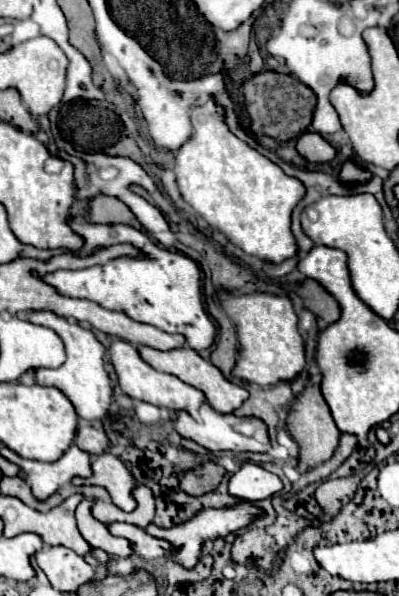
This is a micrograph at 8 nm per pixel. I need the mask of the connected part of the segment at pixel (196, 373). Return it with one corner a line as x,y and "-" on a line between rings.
138,347
140,351
140,357
152,365
154,369
158,371
164,371
164,373
172,373
176,375
178,379
182,379
184,383
200,389
208,403
220,411
220,413
232,413
234,409
238,409
246,399
248,399
248,391
236,383
230,383
228,379
224,379
224,375
220,373
220,369
216,369
210,361
202,359
194,349
190,347
180,347
180,349
170,349
170,351
158,351
158,349
152,349
152,347

